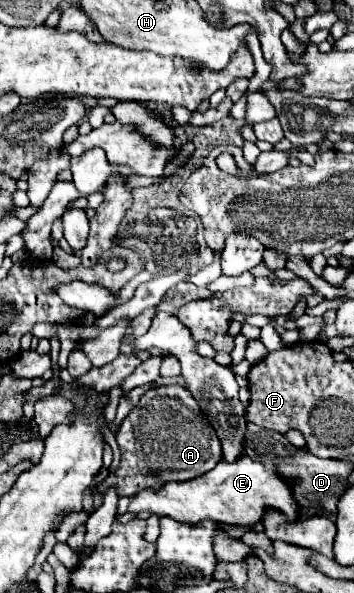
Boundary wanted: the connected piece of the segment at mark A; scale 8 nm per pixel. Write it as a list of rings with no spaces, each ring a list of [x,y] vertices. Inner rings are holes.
[[[181,385],[149,389],[125,417],[115,437],[121,449],[121,463],[99,483],[101,495],[109,487],[115,487],[119,497],[129,497],[143,489],[157,491],[169,481],[191,481],[211,471],[223,459],[215,429],[205,423],[197,401]]]

